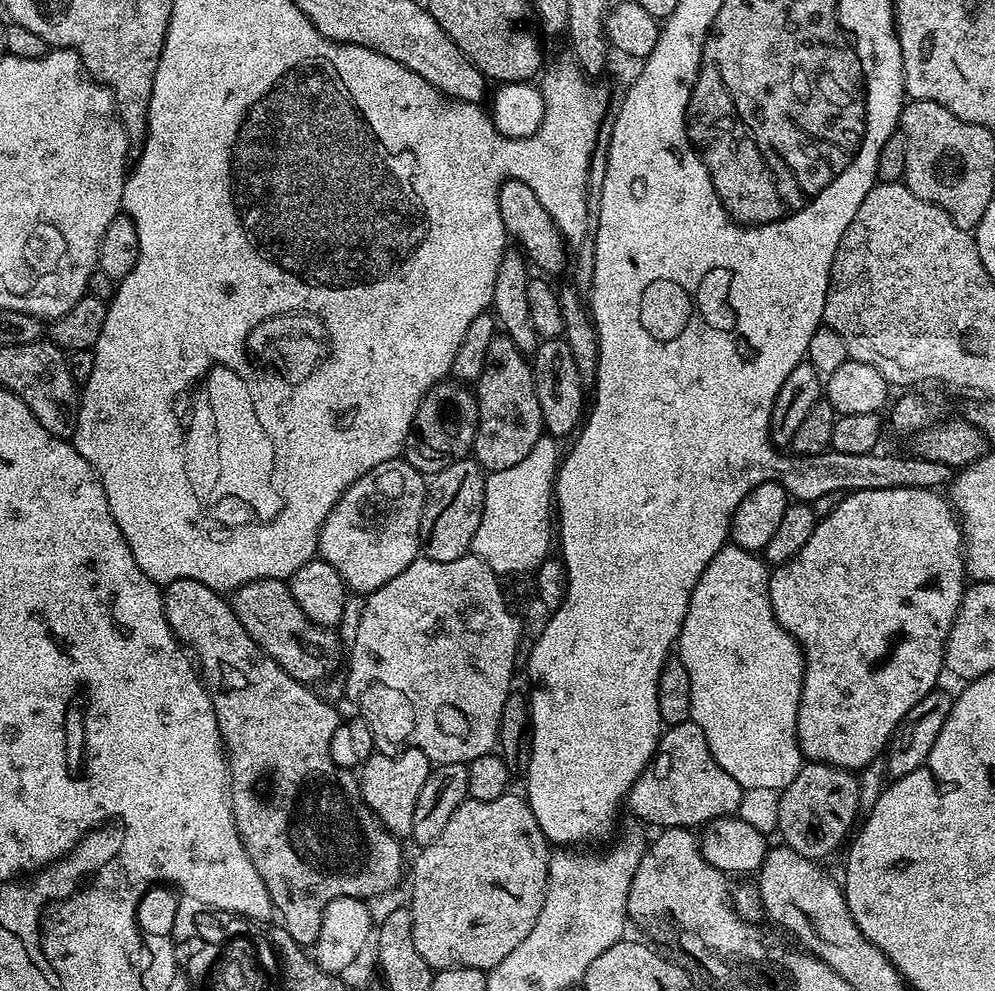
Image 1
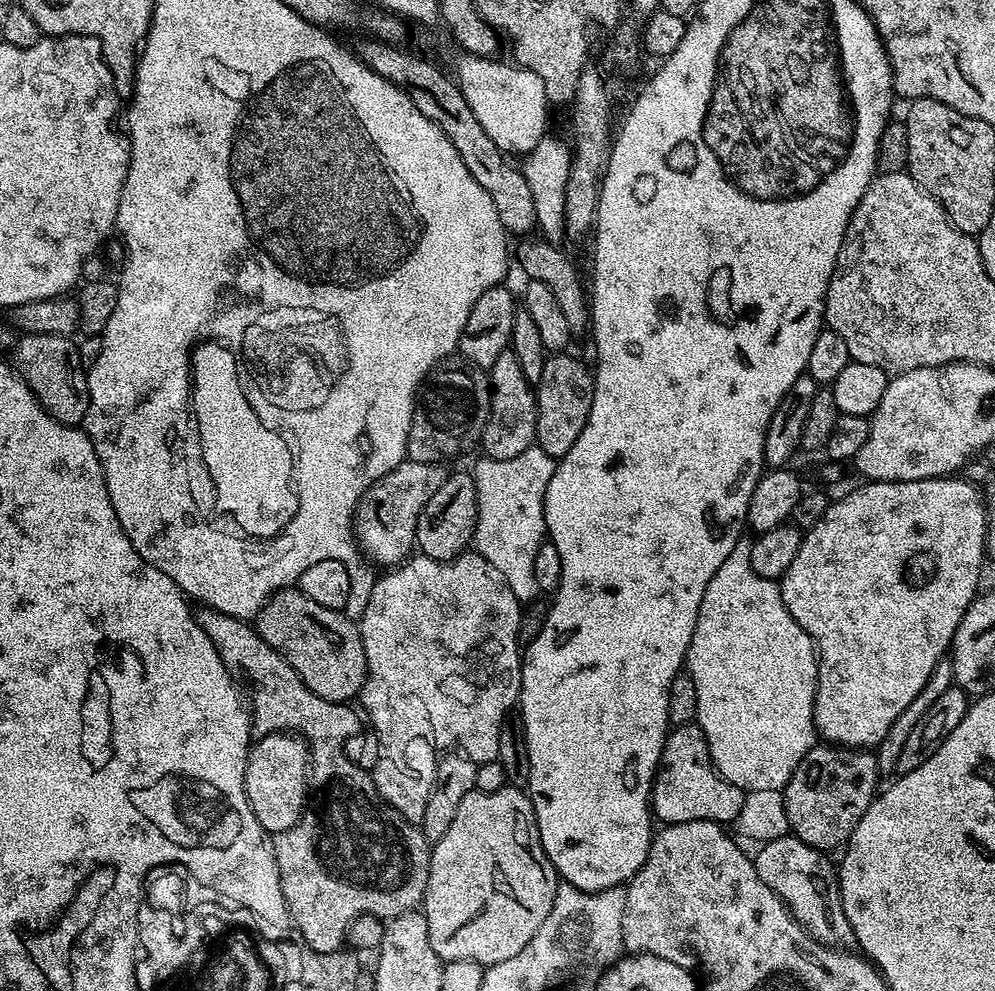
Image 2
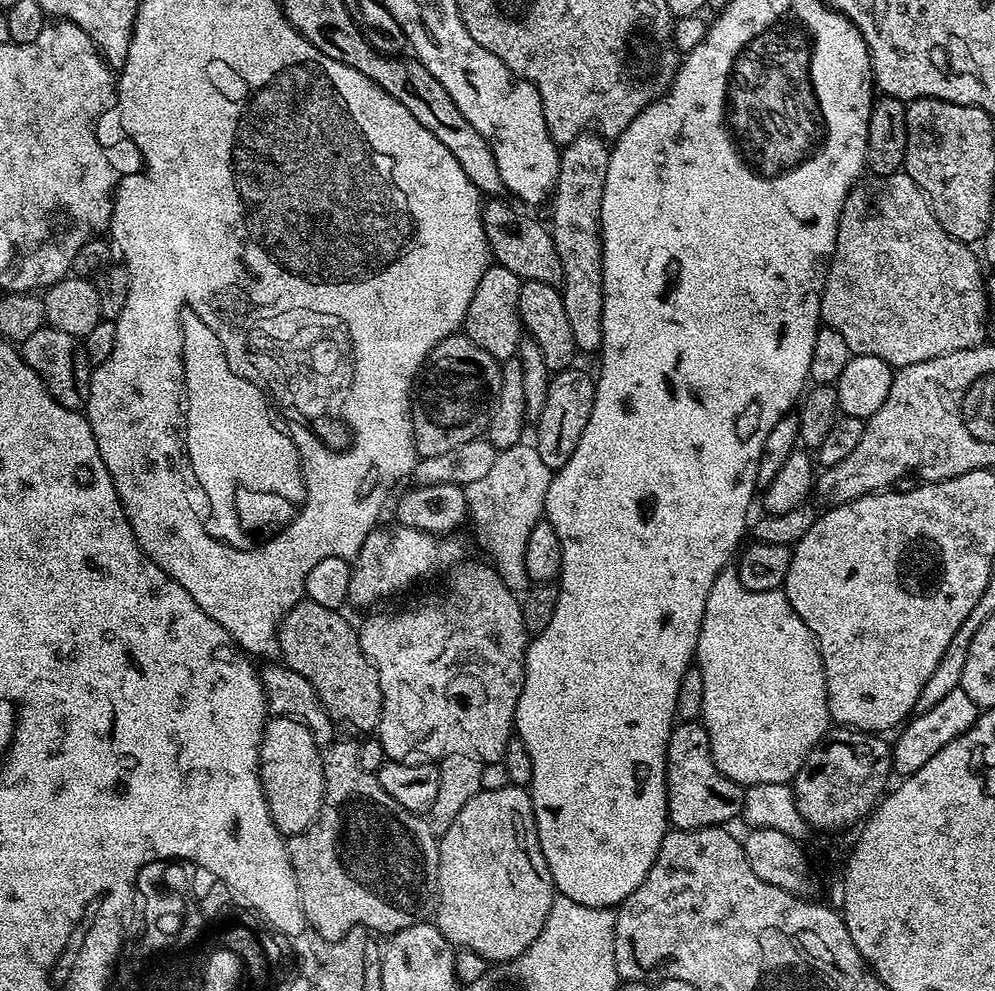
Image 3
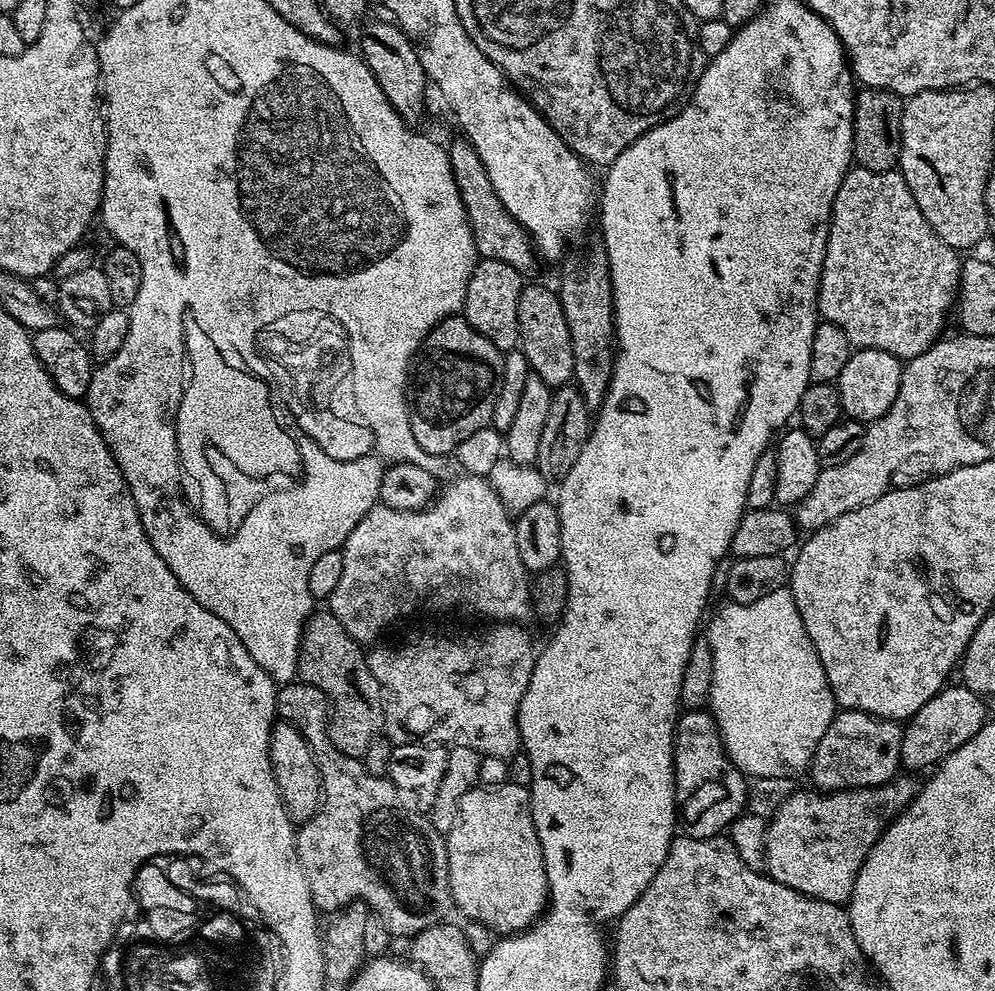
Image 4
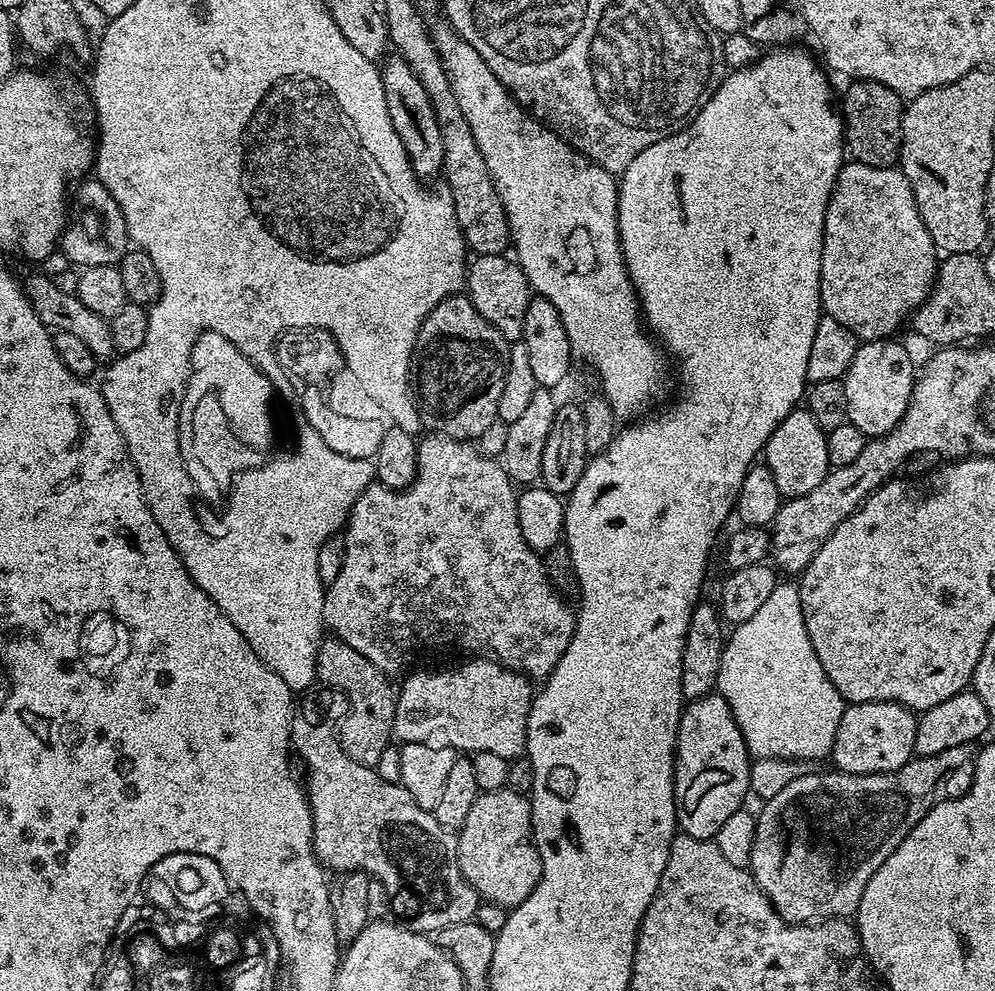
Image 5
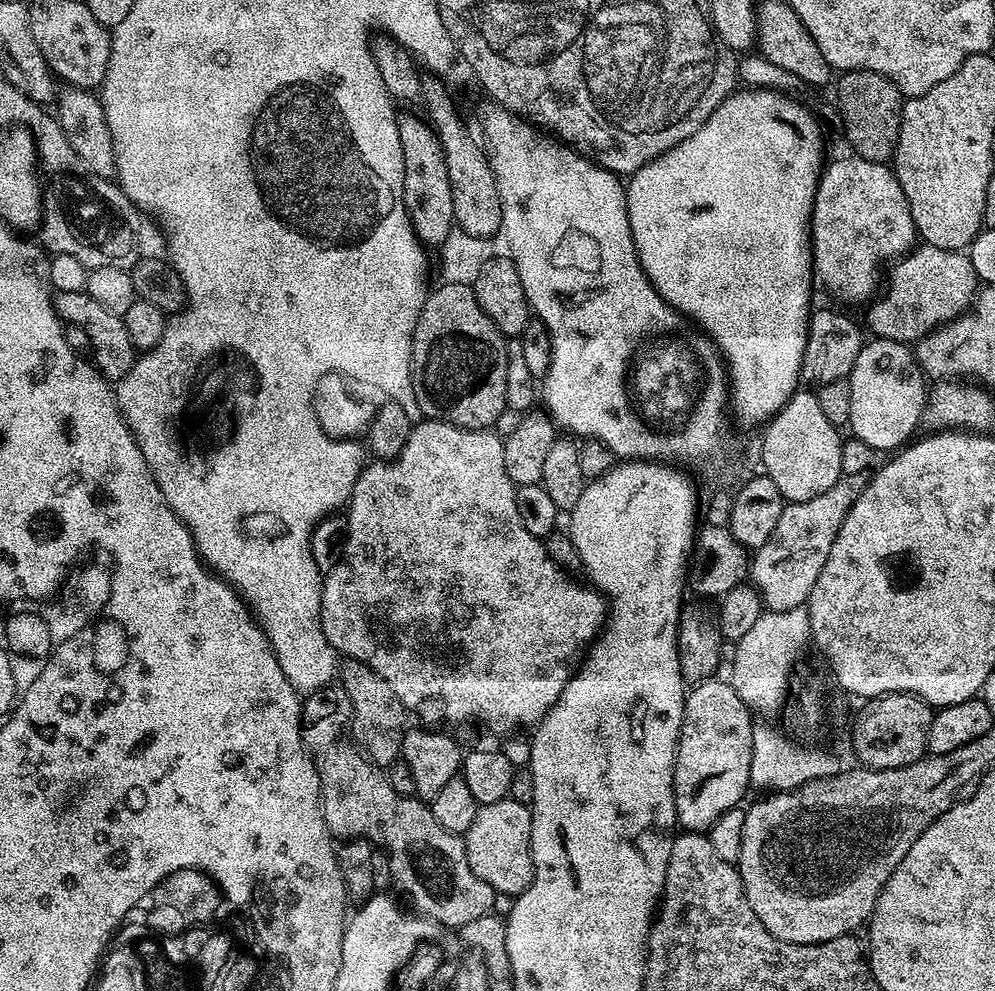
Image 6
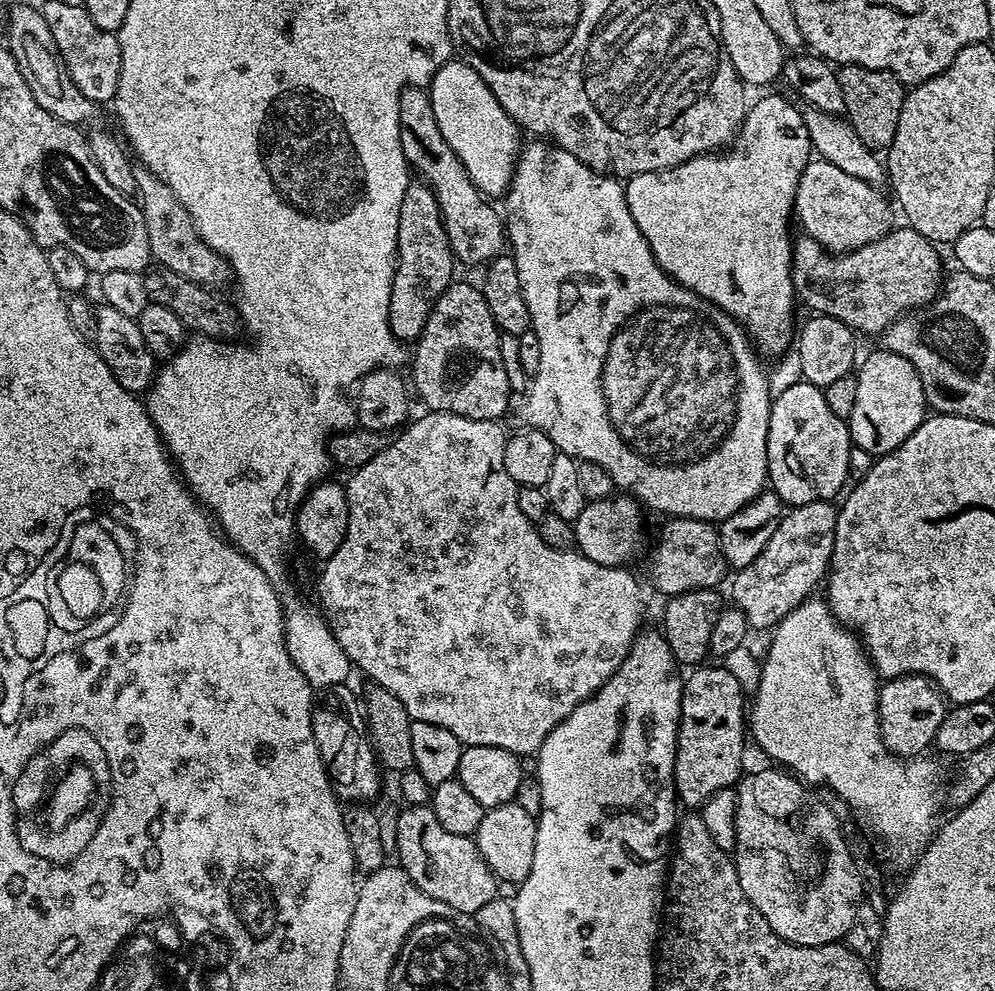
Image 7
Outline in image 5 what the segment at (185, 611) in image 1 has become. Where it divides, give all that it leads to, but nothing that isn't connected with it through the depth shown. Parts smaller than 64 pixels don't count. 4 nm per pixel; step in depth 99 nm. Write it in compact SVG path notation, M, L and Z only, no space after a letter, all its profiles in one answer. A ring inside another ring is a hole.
M313 686L301 693L295 701L292 710L292 738L291 747L298 755L304 759L304 764L308 767L308 784L306 780L306 795L308 797L308 805L312 807L312 845L316 851L316 856L325 869L336 871L336 874L346 872L367 872L369 877L377 880L383 880L390 885L391 891L391 911L400 916L412 916L410 927L413 932L422 932L425 934L439 934L443 928L448 928L452 924L466 924L475 917L476 907L482 903L480 896L466 882L466 878L462 874L462 870L458 866L458 858L456 857L456 836L446 831L442 826L438 826L435 815L429 809L418 806L418 802L414 802L414 798L410 798L410 794L404 789L403 784L391 784L382 778L378 778L375 767L367 764L359 764L354 762L354 758L350 758L342 750L338 739L337 729L332 728L331 720L336 716L336 704L327 696L327 691L321 690L319 687Z

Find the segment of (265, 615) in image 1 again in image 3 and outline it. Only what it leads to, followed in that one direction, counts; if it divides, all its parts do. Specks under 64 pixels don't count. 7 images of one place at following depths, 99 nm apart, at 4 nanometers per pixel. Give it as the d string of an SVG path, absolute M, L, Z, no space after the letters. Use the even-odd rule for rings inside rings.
M307 598L295 604L280 620L278 629L278 652L281 652L283 663L294 669L316 692L320 699L320 705L328 713L333 721L345 720L352 728L368 734L380 723L380 711L382 710L382 690L378 682L378 674L374 666L366 658L366 654L360 645L360 638L355 627L348 625L348 620L335 608L318 606L318 602Z

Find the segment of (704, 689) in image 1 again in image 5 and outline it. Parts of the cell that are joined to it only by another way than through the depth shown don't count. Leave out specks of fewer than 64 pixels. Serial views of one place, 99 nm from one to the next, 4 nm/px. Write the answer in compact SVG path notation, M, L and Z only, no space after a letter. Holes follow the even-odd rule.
M777 583L774 594L770 594L770 599L754 613L746 622L735 625L731 629L730 635L724 641L724 653L722 654L722 666L718 670L718 682L716 692L730 706L738 726L742 730L742 738L748 747L749 757L760 759L784 759L797 762L804 760L820 760L831 757L832 747L834 746L834 734L838 734L838 722L842 722L842 714L846 707L846 701L842 693L830 682L826 670L822 670L822 662L818 662L818 654L814 654L814 646L810 642L810 634L806 630L806 622L802 614L802 598L800 597L799 587L795 583Z

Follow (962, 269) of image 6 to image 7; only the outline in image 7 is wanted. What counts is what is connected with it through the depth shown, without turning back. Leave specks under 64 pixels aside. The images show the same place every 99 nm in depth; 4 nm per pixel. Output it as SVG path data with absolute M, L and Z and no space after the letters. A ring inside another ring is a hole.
M907 226L893 227L882 238L839 254L825 250L817 240L807 234L800 234L795 237L792 245L792 284L796 288L799 303L803 307L805 304L812 308L808 310L813 313L838 318L857 334L882 334L901 316L919 310L936 299L946 276L946 271L940 265L940 256L936 252L939 252L937 245Z

